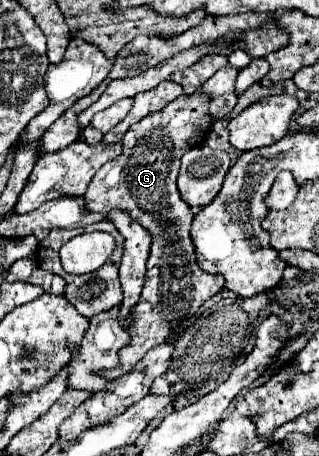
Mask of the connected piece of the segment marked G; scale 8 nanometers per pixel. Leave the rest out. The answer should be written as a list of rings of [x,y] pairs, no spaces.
[[[203,92],[179,96],[167,108],[149,114],[137,124],[133,124],[121,140],[121,156],[107,162],[107,166],[103,166],[95,174],[87,194],[83,196],[87,202],[87,210],[95,210],[101,214],[107,214],[111,210],[123,210],[131,216],[131,220],[141,226],[147,226],[153,236],[151,256],[147,260],[145,286],[141,292],[141,298],[147,302],[138,302],[128,318],[127,321],[131,322],[128,328],[131,344],[119,351],[119,366],[103,372],[103,378],[107,380],[117,380],[119,376],[131,372],[133,366],[151,348],[167,340],[169,332],[175,326],[193,316],[205,300],[215,296],[225,286],[225,278],[221,274],[211,276],[199,268],[195,260],[195,248],[189,236],[193,212],[191,206],[183,202],[177,190],[181,156],[195,144],[205,142],[205,136],[213,126],[209,102],[211,98]]]

